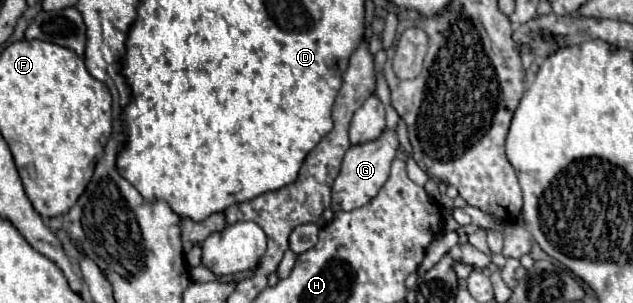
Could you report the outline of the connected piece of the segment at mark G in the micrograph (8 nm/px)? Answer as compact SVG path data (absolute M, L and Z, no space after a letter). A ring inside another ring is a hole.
M386 128L380 138L376 138L374 142L366 142L366 144L358 144L352 146L342 162L340 174L332 184L332 210L340 212L340 210L354 210L364 206L366 202L370 202L378 190L384 186L384 182L388 180L390 174L390 164L396 158L398 152L398 134L396 130Z

